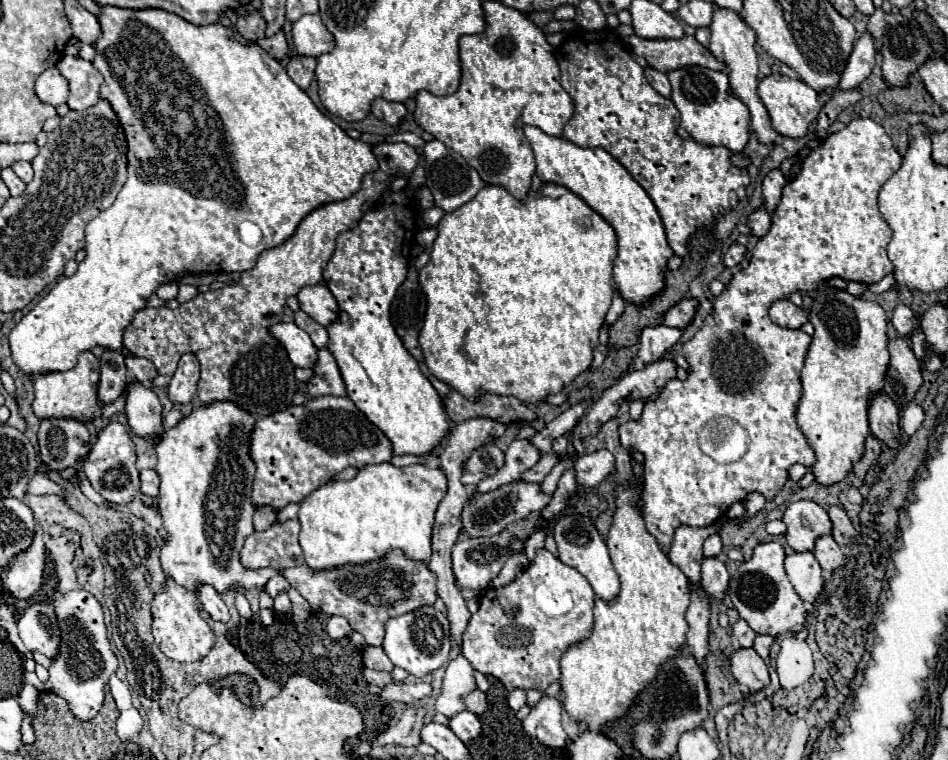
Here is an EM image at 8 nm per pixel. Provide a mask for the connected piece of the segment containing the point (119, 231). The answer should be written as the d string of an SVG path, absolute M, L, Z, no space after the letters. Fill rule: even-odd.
M100 6L98 22L102 26L102 34L96 40L96 58L94 66L104 76L104 82L100 86L100 96L112 106L116 112L120 126L126 134L128 142L128 180L118 192L114 204L100 212L88 226L86 226L86 258L80 262L78 270L70 278L62 278L46 298L42 298L32 312L28 312L10 332L10 350L14 362L20 366L22 372L28 374L42 374L42 372L54 372L54 370L70 370L76 366L78 352L92 350L94 346L104 346L108 350L124 350L122 348L122 334L126 326L130 326L134 314L142 308L146 308L148 298L158 290L158 286L176 282L182 276L196 276L196 274L214 274L214 272L246 272L252 270L260 252L268 248L276 248L282 242L286 242L302 218L310 214L314 208L344 200L360 190L362 176L368 172L378 170L378 160L372 154L370 144L362 140L352 140L340 126L336 126L326 114L322 114L316 104L302 92L286 74L282 64L274 58L270 58L256 42L240 44L232 34L234 30L216 22L210 26L194 26L186 22L184 18L160 10L160 8L148 8L148 10L124 10L118 6Z

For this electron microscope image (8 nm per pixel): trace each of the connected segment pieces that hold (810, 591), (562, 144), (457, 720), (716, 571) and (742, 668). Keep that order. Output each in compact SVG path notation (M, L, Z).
M794 552L786 556L786 574L804 602L814 602L822 594L824 576L812 552Z
M524 126L524 134L536 156L536 174L544 182L562 184L596 210L618 236L618 256L614 260L614 282L626 302L644 304L664 286L664 268L674 254L666 242L662 220L654 202L630 172L604 148L580 148L562 136L550 136L536 126Z
M462 710L462 712L458 712L456 716L450 718L450 728L460 740L468 742L468 740L472 740L480 734L480 720L474 712Z
M716 558L702 560L702 588L712 598L724 598L724 592L728 588L728 572L720 560Z
M740 648L734 650L730 656L730 672L732 676L748 686L750 692L756 692L764 686L770 684L770 676L768 676L768 666L766 662L756 654L754 648Z

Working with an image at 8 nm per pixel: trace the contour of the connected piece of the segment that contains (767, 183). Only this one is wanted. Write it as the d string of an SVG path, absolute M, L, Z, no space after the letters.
M778 168L770 170L768 176L762 182L762 192L764 192L764 204L768 208L768 212L774 212L776 204L780 202L782 196L782 188L786 186L786 182L790 180L790 176L782 174Z

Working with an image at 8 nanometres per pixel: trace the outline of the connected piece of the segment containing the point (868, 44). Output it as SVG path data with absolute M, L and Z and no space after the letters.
M864 32L858 38L858 42L854 44L854 50L852 50L852 54L848 58L848 64L846 64L844 72L840 74L838 86L824 90L824 96L832 98L834 92L856 88L872 72L874 56L876 56L876 40L874 40L874 36L870 32Z

